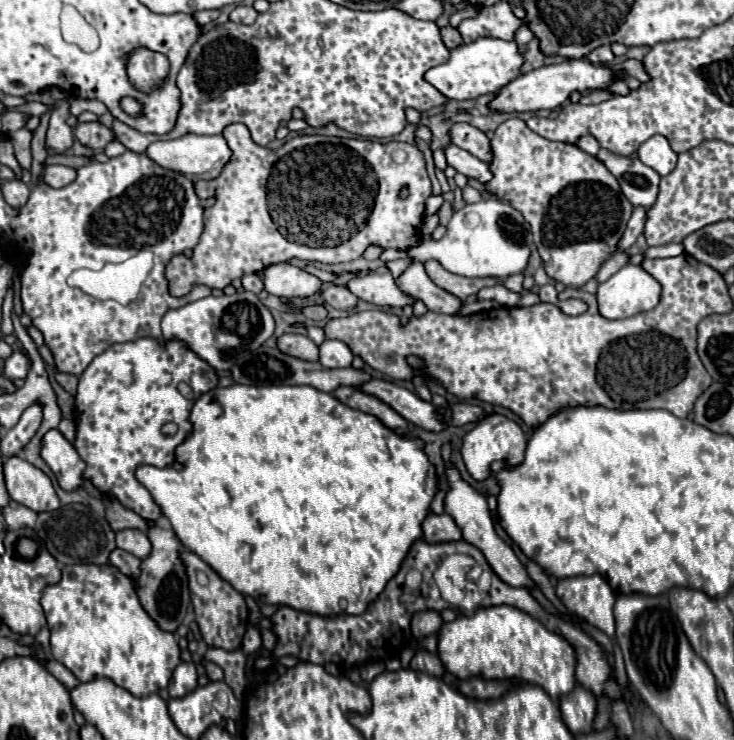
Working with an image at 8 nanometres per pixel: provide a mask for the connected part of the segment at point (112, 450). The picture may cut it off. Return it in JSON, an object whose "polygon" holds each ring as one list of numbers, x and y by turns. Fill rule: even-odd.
{"polygon":[[153,338,113,344,99,354,79,378,75,395,75,448,87,464,83,478,91,480,101,492,113,494,123,506,145,520,157,520,161,510,151,494,137,482,135,468,141,464,159,468,173,464,175,468,181,468,175,462,175,448,191,432,189,412,193,402,181,396,177,388,179,382,189,384,193,394,199,396,217,386,217,374,205,360,185,348,183,342,171,340,163,346],[167,422,179,426,173,436,161,432]]}

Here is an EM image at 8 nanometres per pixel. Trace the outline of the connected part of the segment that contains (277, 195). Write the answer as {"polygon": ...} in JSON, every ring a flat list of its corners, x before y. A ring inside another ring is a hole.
{"polygon":[[229,124,225,126,223,138,227,140,231,152,233,152,233,160,229,160,229,164,225,164,225,168,221,170,221,176,217,176,217,180,197,180,195,182,195,192,201,200,205,200,207,196,215,196,217,202,215,206,205,210,205,230,201,234,201,240,195,248,193,258,185,258,185,256,175,256,169,266,167,266,167,280,169,280,169,292,173,296,183,296,191,290,193,284,205,284,209,288,225,288,229,286,235,278,243,278,245,274,253,274,253,272,261,272,271,264,279,264,279,262,287,262,291,258,297,260,305,260,305,262,321,262,321,264,339,264,339,262,351,262,363,256,365,248,369,244,379,244,383,248,397,248,397,250,407,250,411,246,417,246,419,242,419,232,421,232,421,222,423,222,423,210,425,210,425,200,431,196,431,182,427,176,427,168,425,168,425,158,423,152,413,146,413,144,405,144,405,142,379,142,379,140,363,140,363,138,335,138,335,136,295,136,289,142,285,142,281,148,277,150,269,150,263,146,253,144,249,130,245,128,245,124],[401,186,409,186,409,196,403,200,399,198,399,190]]}

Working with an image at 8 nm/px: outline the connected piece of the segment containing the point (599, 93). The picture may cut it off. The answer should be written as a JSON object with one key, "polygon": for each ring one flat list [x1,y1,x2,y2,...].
{"polygon":[[591,90,591,92,585,92,579,102,581,102,581,104,599,104,599,102,603,102,603,100,611,98,611,96,613,96,613,94,603,92,603,90]]}

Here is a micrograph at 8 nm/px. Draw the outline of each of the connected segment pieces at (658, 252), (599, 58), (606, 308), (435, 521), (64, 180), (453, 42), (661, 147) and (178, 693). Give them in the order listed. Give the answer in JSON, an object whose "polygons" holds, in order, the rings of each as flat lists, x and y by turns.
{"polygons":[[[667,244,667,246,659,246,659,248,647,248,643,252,645,258,669,258,669,256,679,256,683,254,683,244]],[[601,46,601,48,595,48,591,54,589,54,589,60,593,62,593,64,611,64,613,60,615,60,615,56,613,56,613,52,611,52,611,48,609,46]],[[627,264,597,288,599,314,607,320,629,318,659,304,661,284,641,266]],[[429,512,421,524,423,540,429,544,461,540,461,530,455,526,455,520,449,514,433,514]],[[47,166,43,172,43,182,53,188,63,188,77,178,77,170,69,166]],[[445,26,445,28,441,28,441,38,443,38,443,42,445,42,445,46,447,46,449,50,453,50,453,48,457,48,457,46,463,44,461,34,459,34,457,28,453,28,453,26]],[[651,136,649,140,645,140,639,150,637,150,637,156,643,164,651,166,655,172,659,172,661,176,667,176,675,164,677,164,677,154,671,150,669,142,665,136]],[[181,662,169,682,171,698,181,698,197,688,197,668,193,662]]]}

